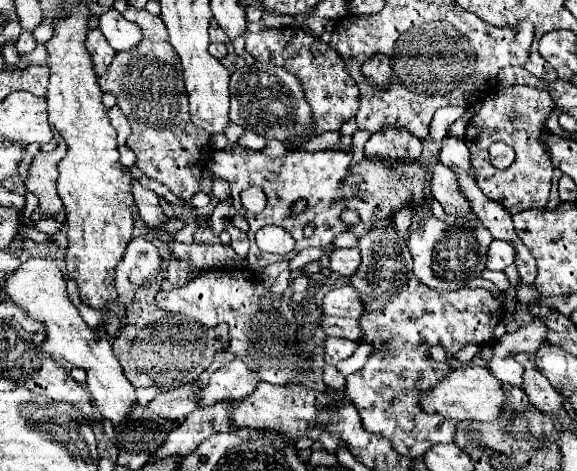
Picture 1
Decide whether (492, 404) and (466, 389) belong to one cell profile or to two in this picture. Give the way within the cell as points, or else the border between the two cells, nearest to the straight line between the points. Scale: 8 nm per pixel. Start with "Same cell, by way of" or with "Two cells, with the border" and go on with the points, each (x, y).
Same cell, by way of (477, 399)

